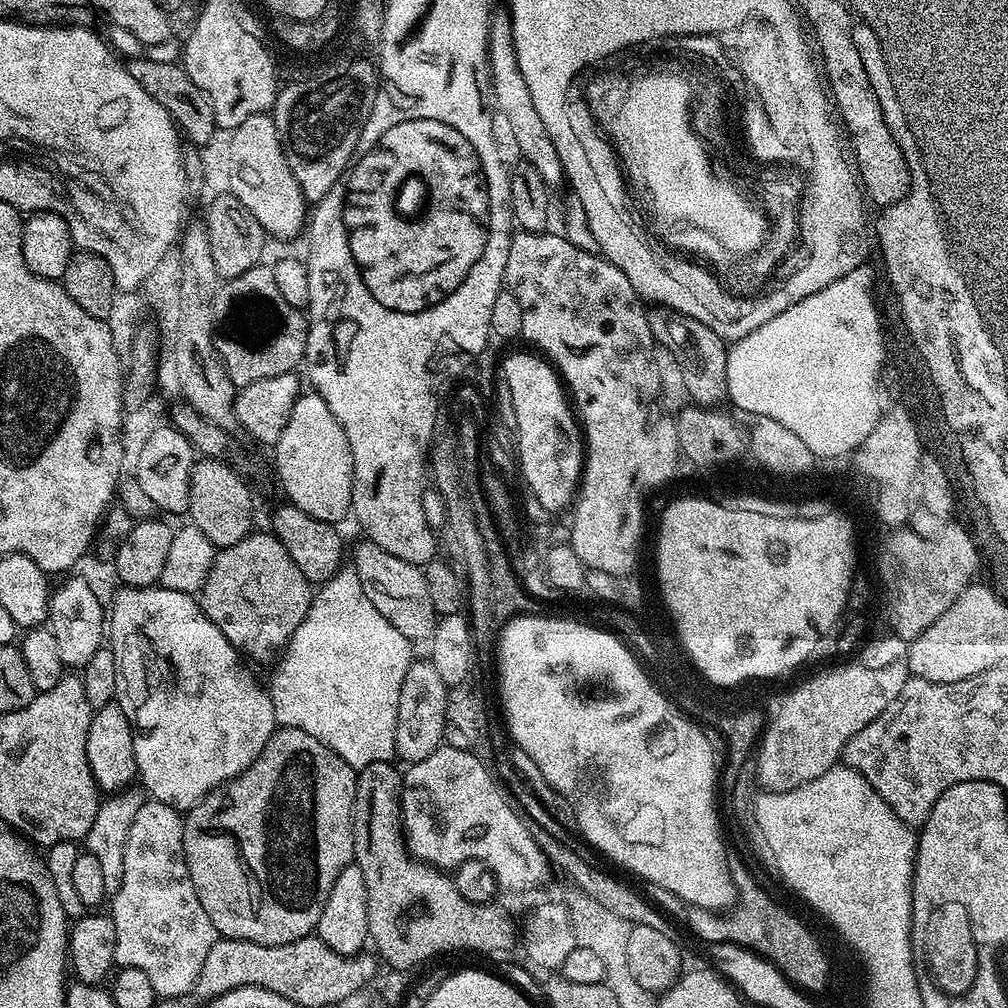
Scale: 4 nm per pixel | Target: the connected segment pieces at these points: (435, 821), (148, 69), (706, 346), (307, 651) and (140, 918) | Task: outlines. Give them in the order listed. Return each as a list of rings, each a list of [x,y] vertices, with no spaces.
[[[445,742],[434,750],[434,754],[422,758],[417,764],[408,764],[405,769],[402,772],[402,783],[400,786],[400,819],[404,825],[404,839],[407,843],[408,851],[416,859],[441,870],[455,870],[468,859],[477,859],[478,862],[484,862],[490,868],[496,876],[496,881],[501,889],[513,888],[516,892],[524,892],[527,888],[532,888],[535,884],[540,884],[547,878],[548,872],[550,873],[550,865],[546,854],[538,846],[529,821],[514,807],[513,801],[506,795],[505,789],[502,787],[501,781],[494,775],[493,769],[489,765],[483,764],[471,750],[467,747],[455,748],[451,742]]]
[[[140,56],[137,60],[127,61],[126,67],[128,73],[134,78],[134,82],[138,82],[138,86],[142,86],[142,90],[146,90],[146,94],[150,94],[150,98],[154,98],[158,106],[162,106],[162,110],[172,115],[177,129],[187,139],[189,136],[192,139],[189,141],[193,145],[207,146],[217,139],[218,129],[214,110],[206,94],[202,94],[202,90],[194,86],[190,74],[186,74],[186,70],[179,63],[171,64],[168,60],[147,60],[146,57]]]
[[[652,306],[647,309],[647,313],[653,341],[672,355],[685,390],[696,399],[693,401],[700,406],[723,405],[728,400],[726,362],[729,345],[726,341],[718,334],[714,334],[710,326],[702,326],[702,322],[686,314],[678,314],[678,310],[673,308]]]
[[[341,567],[334,578],[319,585],[306,618],[302,618],[298,630],[294,630],[288,639],[275,665],[277,668],[270,683],[270,695],[277,725],[314,734],[318,742],[330,746],[330,750],[334,750],[342,762],[357,770],[374,762],[395,761],[398,702],[406,670],[414,659],[412,648],[413,641],[398,634],[398,630],[394,630],[394,626],[390,626],[390,622],[378,614],[374,602],[366,598],[366,590],[362,590],[356,569]]]
[[[145,799],[126,837],[122,886],[111,897],[110,926],[116,935],[116,964],[142,970],[160,998],[184,998],[195,989],[206,954],[218,939],[210,914],[198,902],[184,861],[183,833],[184,816],[177,809]]]

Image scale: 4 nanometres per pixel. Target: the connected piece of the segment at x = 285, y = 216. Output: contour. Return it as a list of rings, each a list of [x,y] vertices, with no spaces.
[[[261,114],[246,118],[242,126],[231,129],[229,136],[232,137],[228,140],[228,150],[226,146],[226,184],[232,187],[229,188],[231,195],[236,196],[238,202],[242,202],[242,206],[246,206],[250,214],[254,214],[254,218],[258,218],[258,222],[269,237],[277,236],[280,240],[292,240],[299,232],[301,235],[305,231],[306,217],[309,215],[310,208],[298,182],[294,182],[294,174],[290,174],[284,147],[271,115]]]

